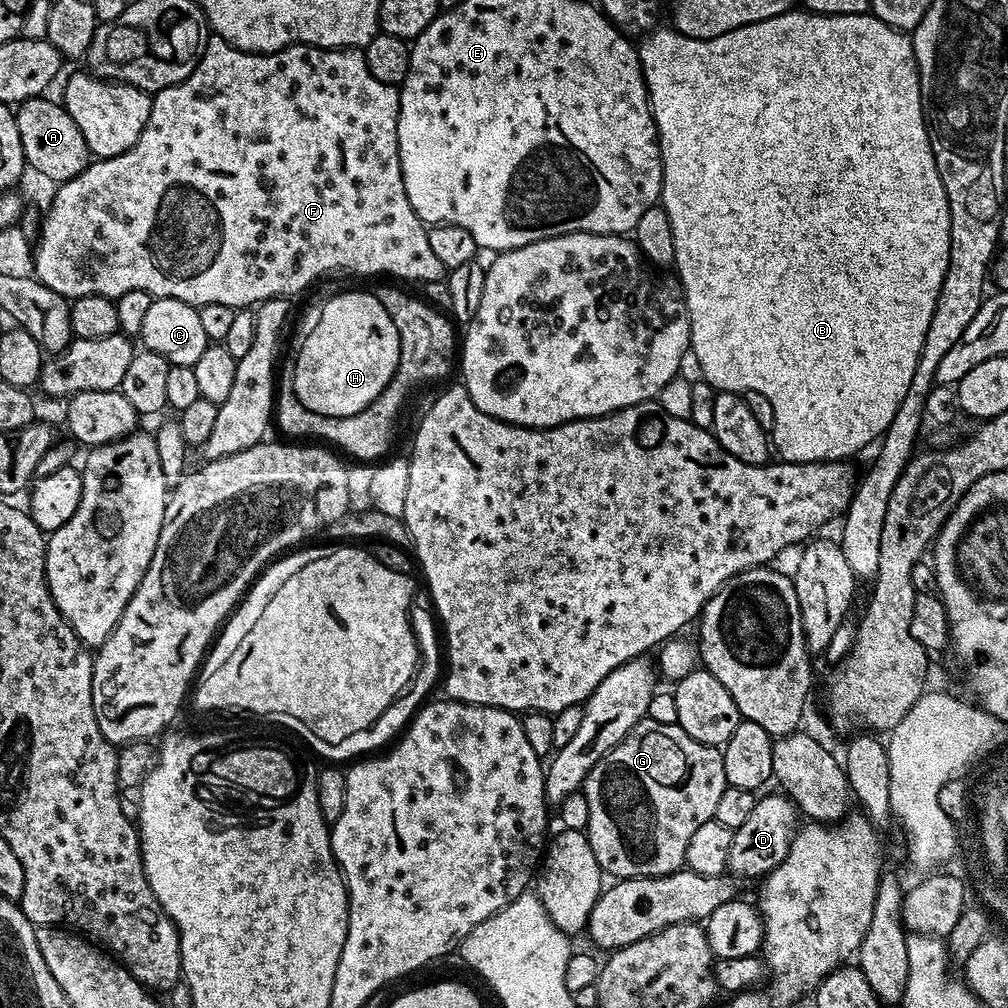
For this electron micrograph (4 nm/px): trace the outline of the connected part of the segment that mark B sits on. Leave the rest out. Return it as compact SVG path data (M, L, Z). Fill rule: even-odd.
M791 10L768 18L766 21L754 22L753 25L740 26L729 33L709 40L684 37L682 33L671 27L657 27L639 41L638 51L640 65L644 71L644 81L648 87L648 101L652 107L652 117L658 130L658 142L662 154L662 186L659 203L670 218L670 230L674 230L675 275L684 289L684 301L688 307L688 317L692 327L691 355L696 355L700 363L699 375L707 384L721 392L757 392L764 395L774 406L774 426L770 430L770 444L781 461L790 464L819 464L821 462L844 462L855 452L860 452L868 443L879 441L890 426L894 414L898 414L898 406L902 406L902 398L906 398L906 390L910 390L910 382L914 378L914 370L918 366L918 358L922 354L922 342L926 342L926 330L930 330L930 318L934 318L934 306L938 302L938 294L942 282L946 278L946 266L950 262L950 206L946 198L946 190L942 186L942 178L938 174L938 166L934 162L934 150L928 137L928 123L924 120L924 103L920 97L920 75L914 58L912 37L907 32L886 26L876 16L867 14L842 14L841 16L816 15L807 10Z

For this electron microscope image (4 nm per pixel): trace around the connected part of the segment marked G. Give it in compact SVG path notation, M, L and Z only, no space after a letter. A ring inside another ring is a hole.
M647 718L639 720L626 738L611 748L584 779L582 791L590 806L586 835L601 873L608 875L609 872L612 878L656 877L683 869L694 830L698 830L702 822L714 819L718 802L727 788L724 753L719 747L690 738L690 734L677 723L663 724Z

